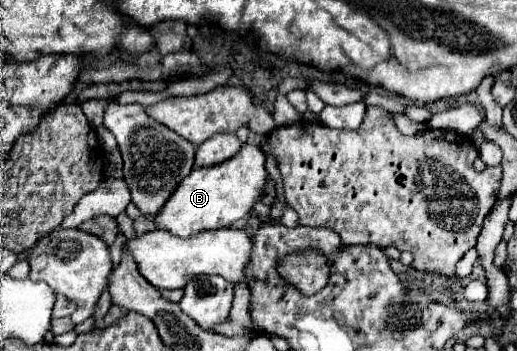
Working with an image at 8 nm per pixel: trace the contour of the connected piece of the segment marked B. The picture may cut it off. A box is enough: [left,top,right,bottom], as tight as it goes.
[154,144,268,238]

